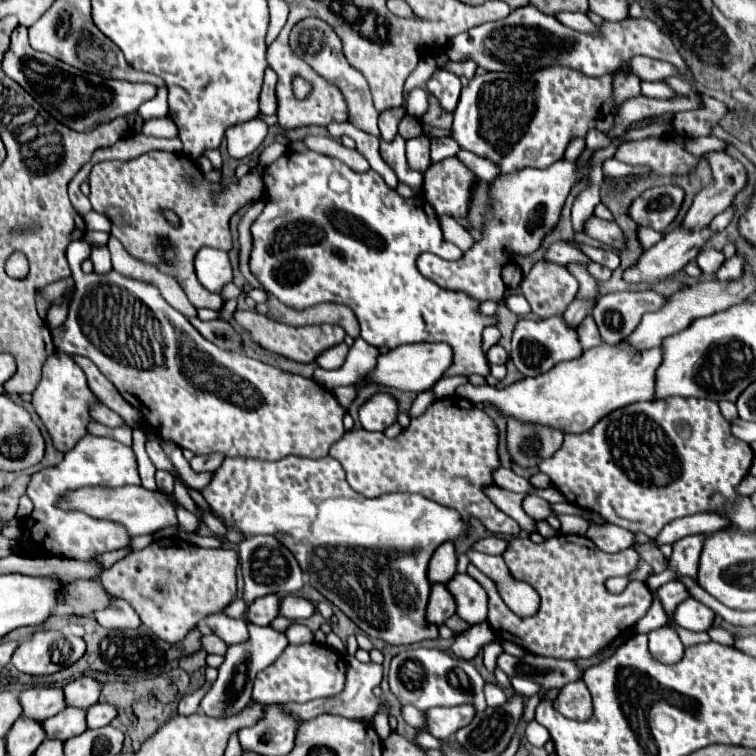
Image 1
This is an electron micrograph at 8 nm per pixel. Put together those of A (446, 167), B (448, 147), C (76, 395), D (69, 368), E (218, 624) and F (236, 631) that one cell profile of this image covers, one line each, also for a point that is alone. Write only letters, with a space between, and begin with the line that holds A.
A
B
C D
E F

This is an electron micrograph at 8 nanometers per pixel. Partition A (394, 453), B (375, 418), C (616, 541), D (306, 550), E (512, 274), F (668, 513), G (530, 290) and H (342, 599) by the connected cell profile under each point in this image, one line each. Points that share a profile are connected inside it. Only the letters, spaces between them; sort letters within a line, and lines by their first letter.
A
B
C
D H
E
F
G

